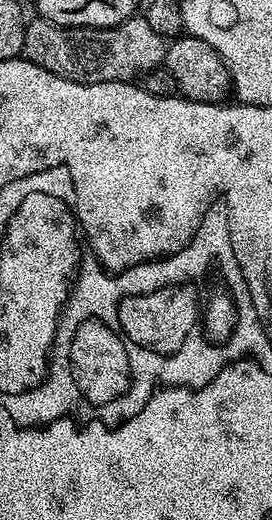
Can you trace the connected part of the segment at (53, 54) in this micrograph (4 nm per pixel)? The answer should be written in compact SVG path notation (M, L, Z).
M133 16L117 26L59 26L47 18L33 17L24 28L23 57L28 61L82 84L135 83L163 63L169 43L143 16Z

